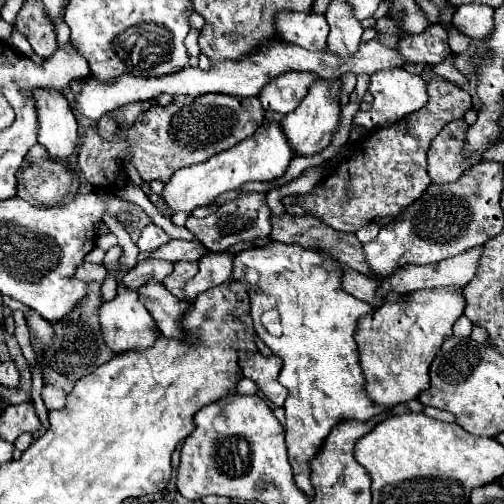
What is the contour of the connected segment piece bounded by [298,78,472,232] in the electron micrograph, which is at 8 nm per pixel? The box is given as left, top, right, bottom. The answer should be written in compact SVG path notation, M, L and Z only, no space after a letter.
M430 80L426 88L430 100L424 108L408 114L408 118L402 118L400 122L376 128L374 134L362 142L358 156L342 160L334 176L316 184L312 194L300 196L298 204L334 230L356 232L374 218L398 216L410 202L414 202L430 186L426 170L430 142L438 136L444 124L464 118L466 110L472 108L470 94L448 80Z

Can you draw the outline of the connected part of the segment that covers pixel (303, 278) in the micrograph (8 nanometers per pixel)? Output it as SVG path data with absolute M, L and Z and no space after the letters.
M272 242L264 248L248 248L238 252L234 256L232 278L248 282L252 298L250 314L254 318L256 334L284 362L284 368L280 372L280 384L290 392L284 404L288 460L294 470L296 486L308 498L314 498L314 488L310 482L310 458L320 450L330 430L344 418L366 422L372 416L384 412L382 406L376 406L364 394L364 374L358 364L358 350L354 342L354 330L360 316L372 314L374 308L342 290L340 264L332 258L330 252L304 248L300 244Z

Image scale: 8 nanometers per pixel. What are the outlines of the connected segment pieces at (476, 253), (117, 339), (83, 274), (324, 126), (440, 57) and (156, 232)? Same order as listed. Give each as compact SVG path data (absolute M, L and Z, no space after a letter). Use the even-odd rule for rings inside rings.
M472 248L444 262L436 262L436 266L404 266L382 282L380 294L388 290L408 294L412 290L442 288L442 286L464 288L476 276L482 252L484 248Z
M120 284L116 298L110 302L102 302L98 318L100 318L102 338L108 344L108 348L114 352L126 352L132 348L150 348L154 344L154 320L150 312L140 304L136 290L126 290Z
M82 262L76 270L76 278L80 278L82 282L102 282L106 276L106 268L102 264L90 264L90 262Z
M320 78L310 86L308 94L298 104L298 108L288 112L280 120L280 128L282 128L288 144L292 146L294 156L314 156L314 154L320 154L330 144L332 132L336 130L338 122L340 122L340 104L332 100L328 82Z
M440 24L428 26L422 34L416 34L416 36L404 36L398 42L398 50L406 62L440 64L446 58L446 48L450 56L452 52L448 46L448 34L446 34L446 28Z
M150 224L150 226L146 226L146 228L142 230L142 236L140 236L140 240L136 242L136 246L138 246L140 252L148 252L148 250L158 250L158 248L164 246L168 240L170 240L170 236L168 236L162 228Z

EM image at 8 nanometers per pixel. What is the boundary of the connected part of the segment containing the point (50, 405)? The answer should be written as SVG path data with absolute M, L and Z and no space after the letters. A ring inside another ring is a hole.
M44 384L44 388L42 388L42 400L44 400L48 410L60 410L66 404L66 392L62 388Z

